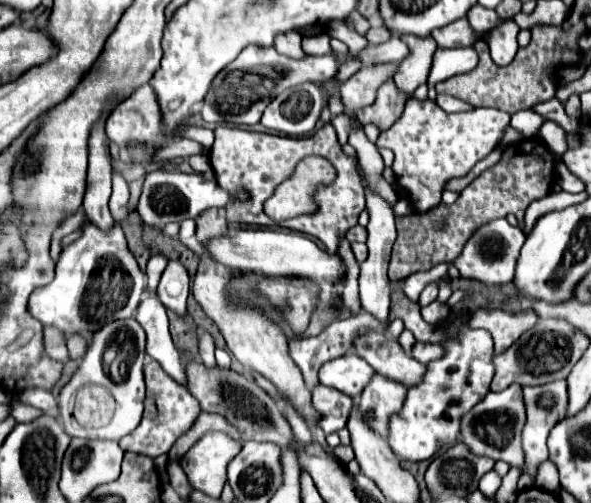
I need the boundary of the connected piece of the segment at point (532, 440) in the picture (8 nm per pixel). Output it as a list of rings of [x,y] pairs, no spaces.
[[[553,381],[539,387],[523,387],[525,395],[525,409],[527,409],[527,425],[523,429],[523,451],[525,451],[525,469],[535,475],[541,461],[545,461],[547,455],[547,435],[553,429],[557,421],[565,417],[567,411],[567,381]]]

